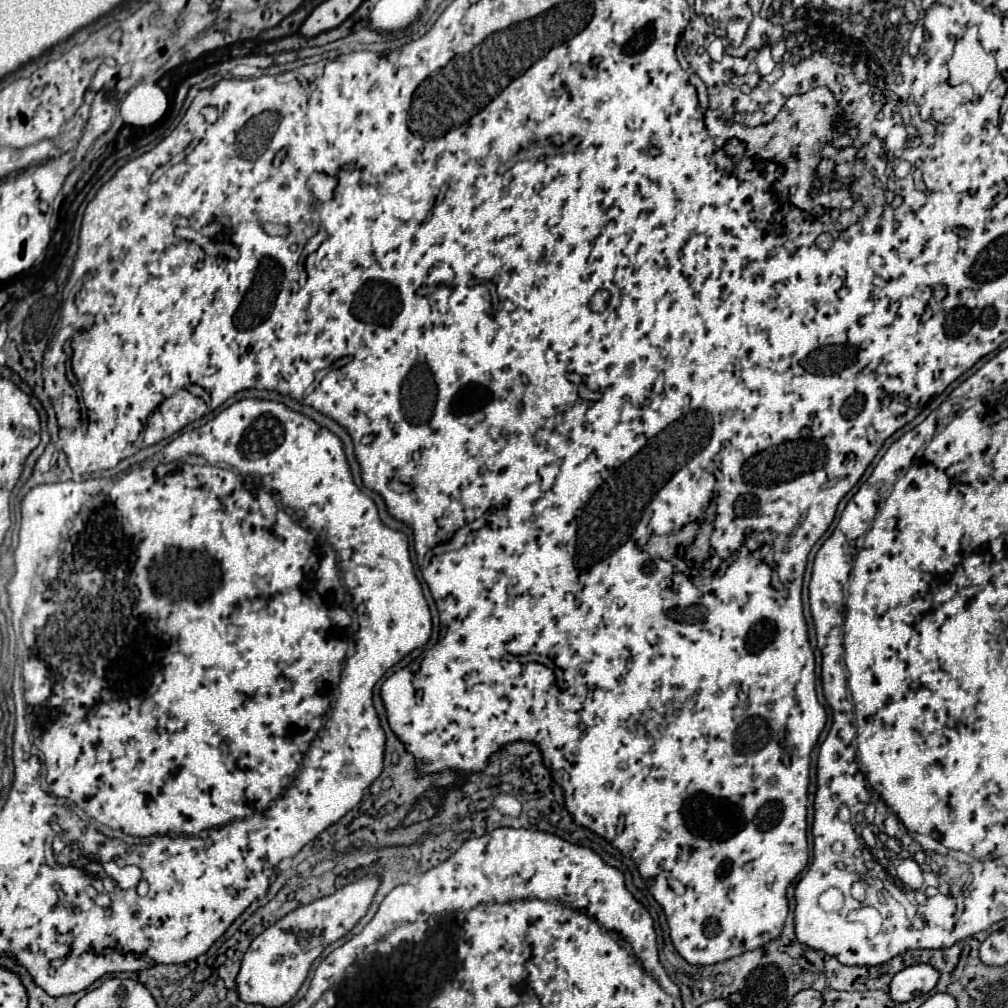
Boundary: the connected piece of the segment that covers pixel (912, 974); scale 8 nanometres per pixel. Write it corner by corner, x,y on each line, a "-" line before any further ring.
914,964
900,970
890,982
894,1002
910,1002
920,994
928,994
940,978
940,972
930,964

